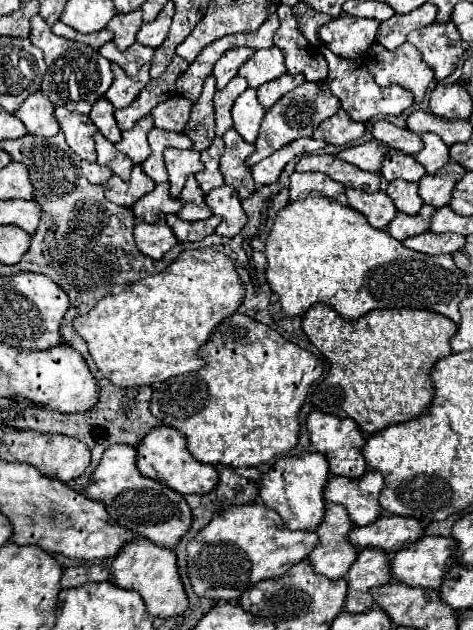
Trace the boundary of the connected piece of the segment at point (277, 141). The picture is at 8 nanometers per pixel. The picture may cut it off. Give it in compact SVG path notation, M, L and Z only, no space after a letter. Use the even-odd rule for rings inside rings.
M304 83L302 87L296 87L294 91L290 91L290 95L284 95L270 111L266 111L266 117L260 125L260 135L254 143L254 153L246 159L246 165L252 167L258 161L270 157L274 151L278 151L280 147L292 143L294 139L300 137L312 137L314 129L328 117L332 117L338 111L338 99L328 91L328 87L324 83Z

